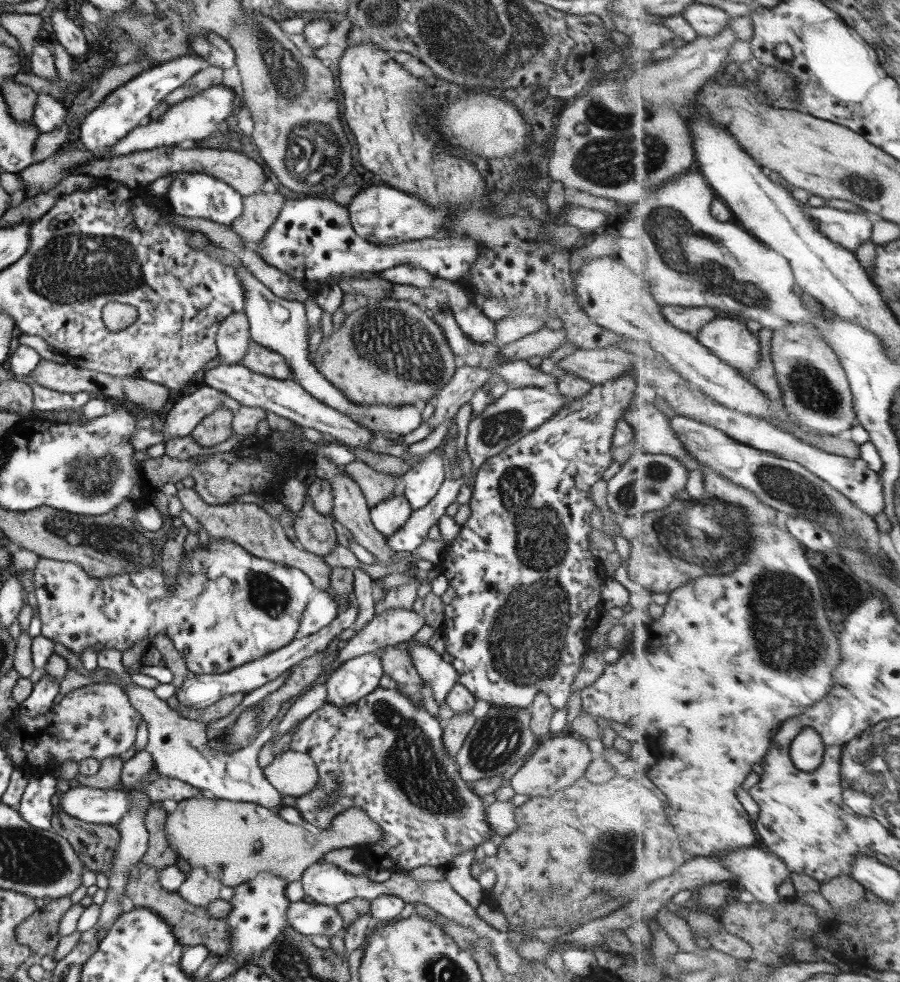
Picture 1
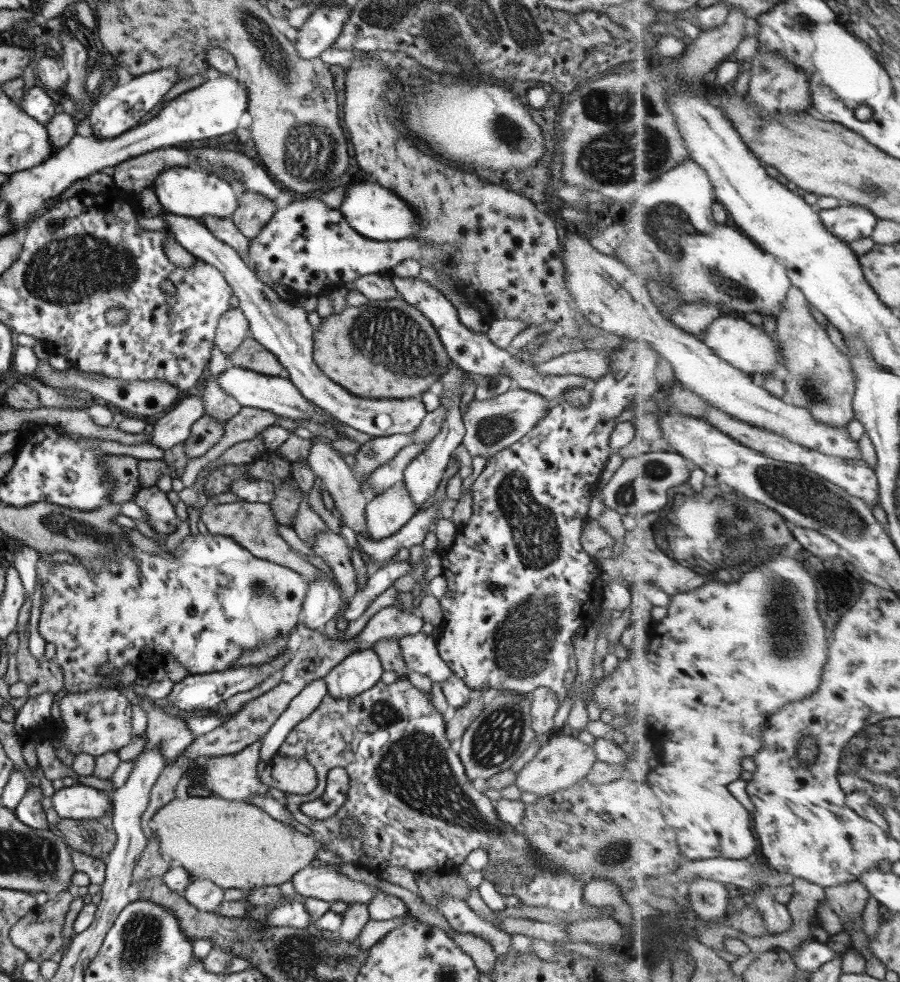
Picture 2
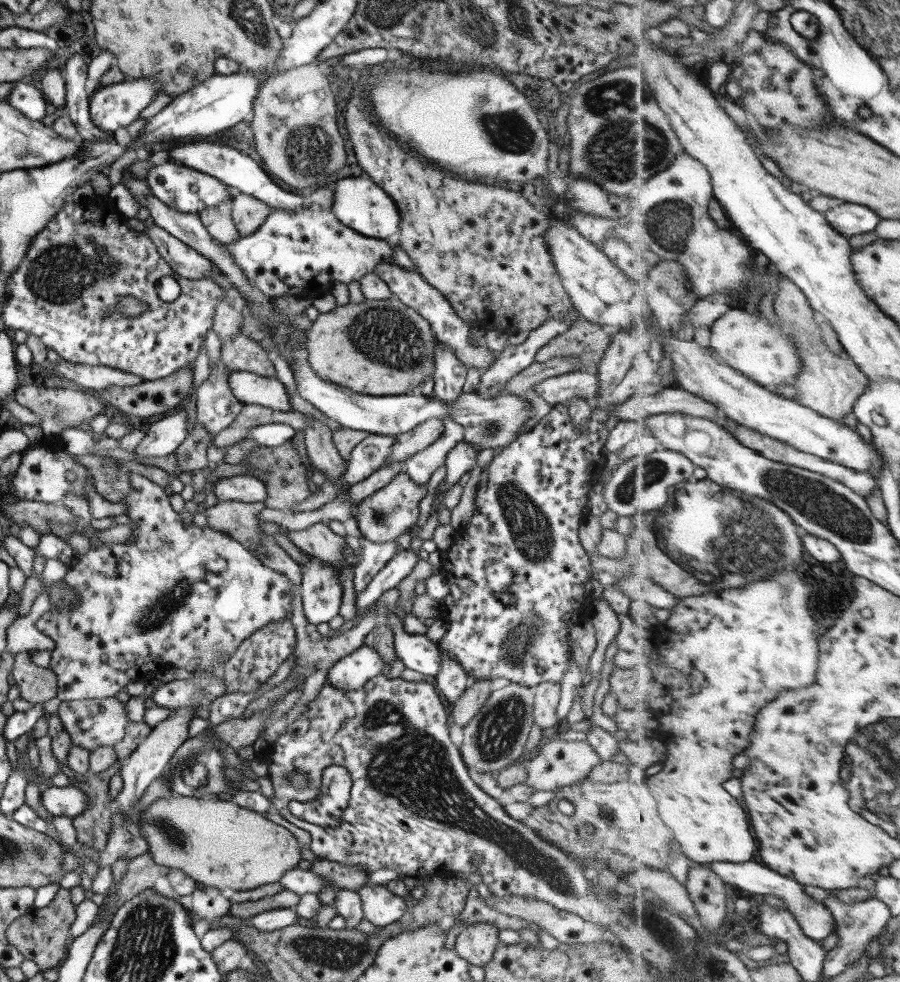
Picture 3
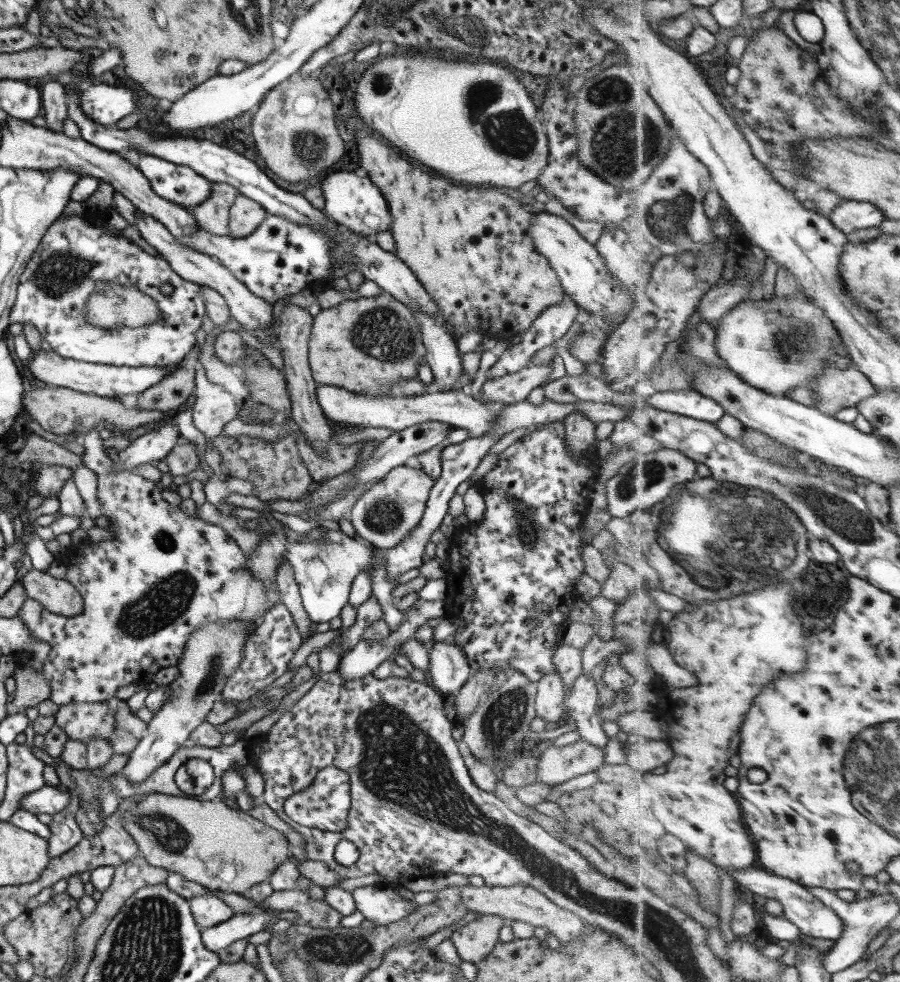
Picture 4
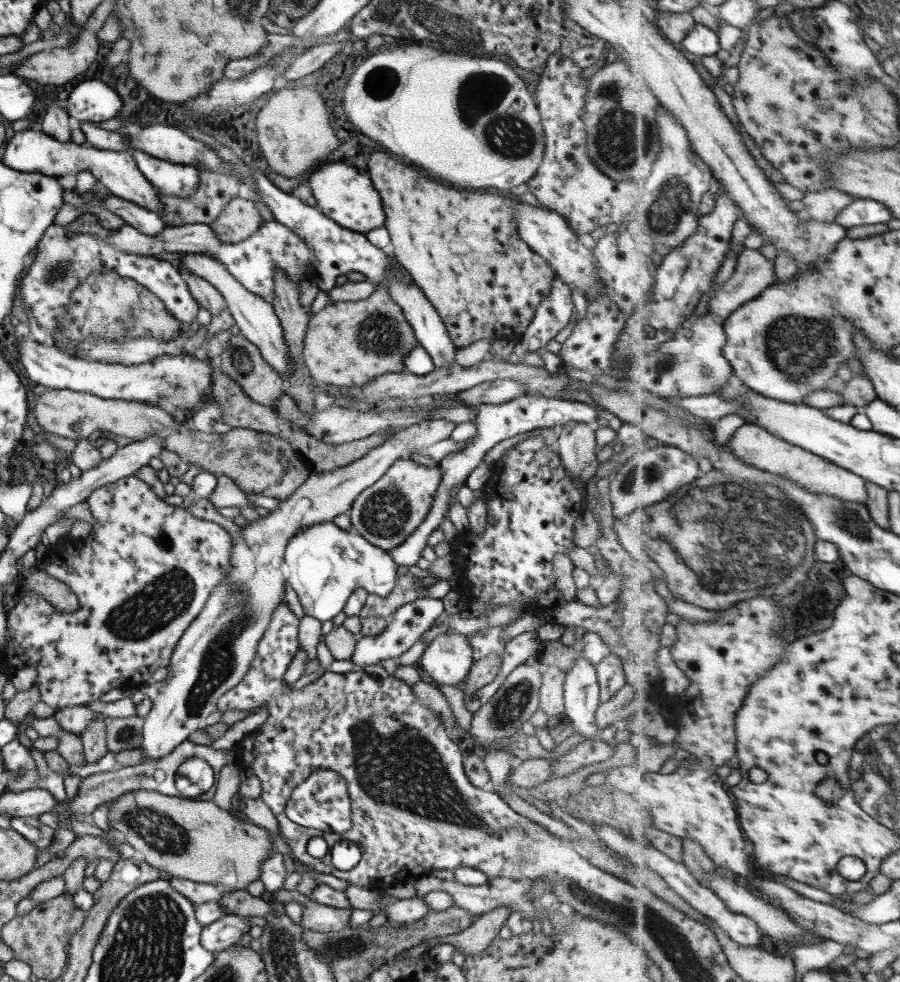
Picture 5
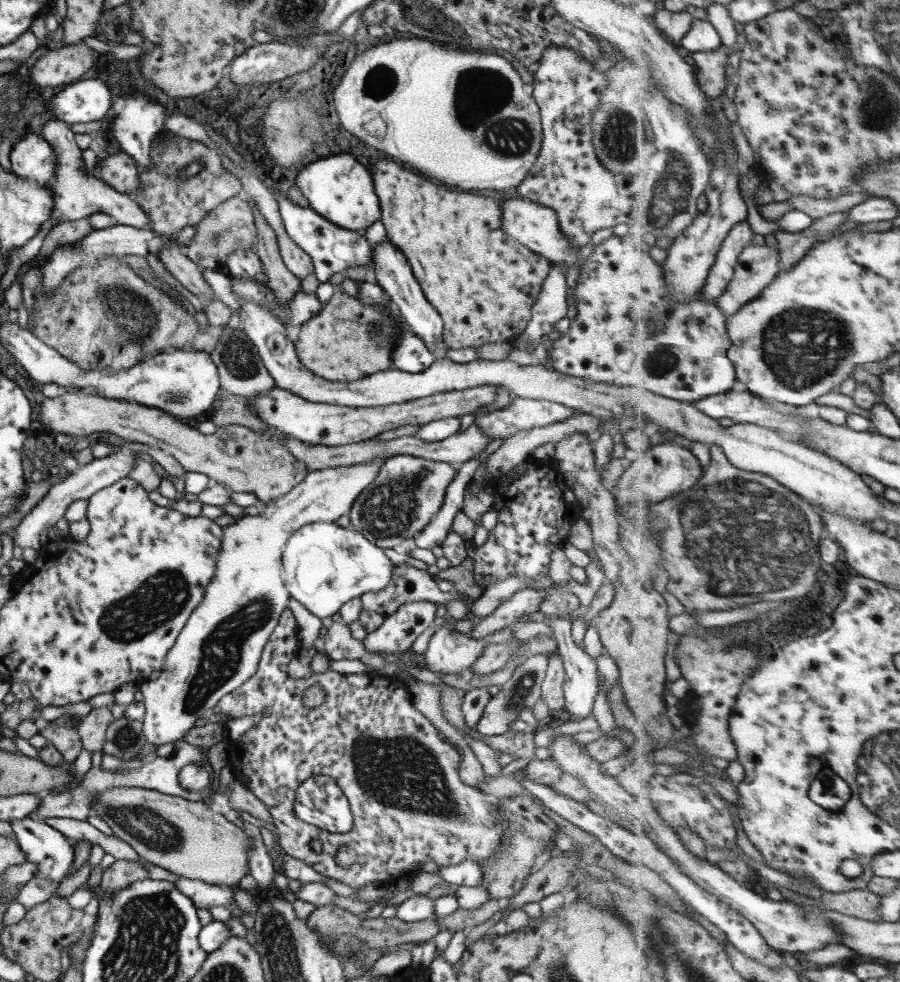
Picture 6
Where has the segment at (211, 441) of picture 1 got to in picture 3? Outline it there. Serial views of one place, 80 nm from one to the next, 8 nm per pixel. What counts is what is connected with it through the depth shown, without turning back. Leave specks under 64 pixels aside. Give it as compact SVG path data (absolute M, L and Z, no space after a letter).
M193 424L193 430L185 434L184 439L174 450L180 473L203 469L209 465L205 459L205 450L210 440L213 440L212 434L209 434L201 425Z

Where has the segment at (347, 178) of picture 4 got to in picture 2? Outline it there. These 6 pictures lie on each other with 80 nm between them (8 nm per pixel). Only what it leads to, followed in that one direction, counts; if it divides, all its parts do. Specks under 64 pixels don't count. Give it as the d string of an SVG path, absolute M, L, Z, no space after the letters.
M368 180L348 183L337 210L357 234L371 240L409 239L418 231L418 216L414 210L394 192Z

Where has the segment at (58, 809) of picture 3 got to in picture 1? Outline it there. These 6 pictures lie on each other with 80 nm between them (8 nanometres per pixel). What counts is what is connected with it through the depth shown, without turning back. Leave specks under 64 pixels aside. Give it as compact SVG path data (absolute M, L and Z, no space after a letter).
M79 785L61 794L58 807L66 815L83 822L114 826L123 816L127 816L130 798L123 790Z

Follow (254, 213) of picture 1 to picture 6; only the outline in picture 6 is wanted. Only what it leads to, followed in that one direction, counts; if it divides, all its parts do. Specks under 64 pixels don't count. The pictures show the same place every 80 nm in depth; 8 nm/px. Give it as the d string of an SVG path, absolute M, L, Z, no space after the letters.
M235 196L206 212L206 215L194 225L194 235L183 254L197 267L224 273L228 254L234 250L249 248L255 239L254 216L251 214L248 201L242 200L241 196Z

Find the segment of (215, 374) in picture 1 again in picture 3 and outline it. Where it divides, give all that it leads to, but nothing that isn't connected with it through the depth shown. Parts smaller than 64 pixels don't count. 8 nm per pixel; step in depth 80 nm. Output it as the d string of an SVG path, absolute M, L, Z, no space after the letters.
M247 371L228 372L227 388L242 405L259 404L277 412L293 412L284 387L274 377L261 377Z

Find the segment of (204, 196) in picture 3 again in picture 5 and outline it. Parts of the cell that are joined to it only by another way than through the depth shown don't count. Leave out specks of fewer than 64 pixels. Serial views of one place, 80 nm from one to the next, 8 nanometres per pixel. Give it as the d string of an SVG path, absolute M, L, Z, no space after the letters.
M133 149L132 156L139 172L151 186L174 197L188 197L198 183L198 170L193 165L174 165L150 154Z

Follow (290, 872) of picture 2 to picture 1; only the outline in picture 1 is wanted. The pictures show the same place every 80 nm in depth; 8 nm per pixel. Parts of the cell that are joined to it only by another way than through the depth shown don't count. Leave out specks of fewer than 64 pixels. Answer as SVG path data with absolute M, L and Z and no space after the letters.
M210 795L172 803L163 822L167 845L190 868L203 867L221 885L235 888L255 875L268 872L285 884L299 881L305 868L320 862L322 855L337 848L355 849L379 842L383 831L358 808L348 808L331 821L325 831L304 830L287 824L271 809L250 802L231 802Z

